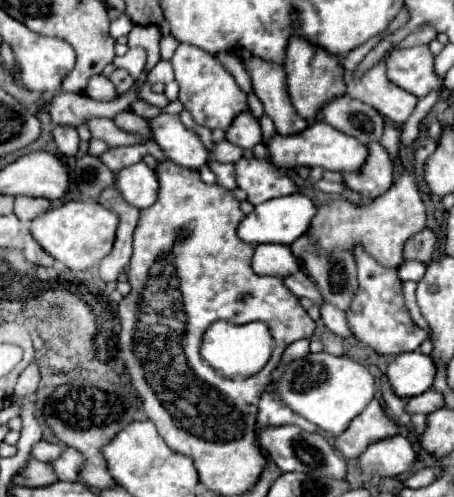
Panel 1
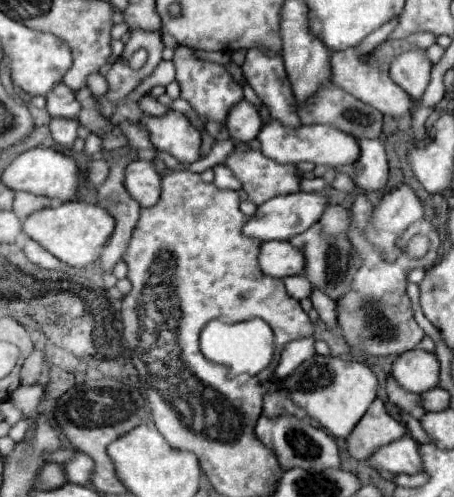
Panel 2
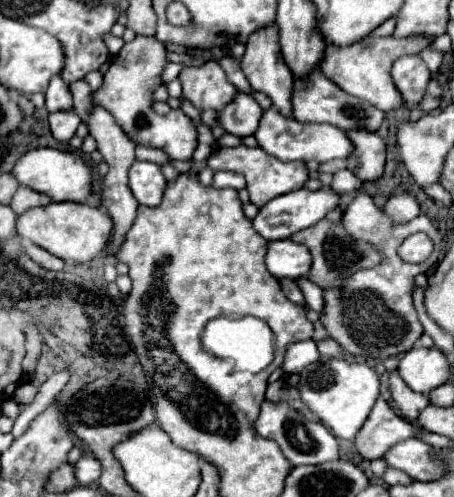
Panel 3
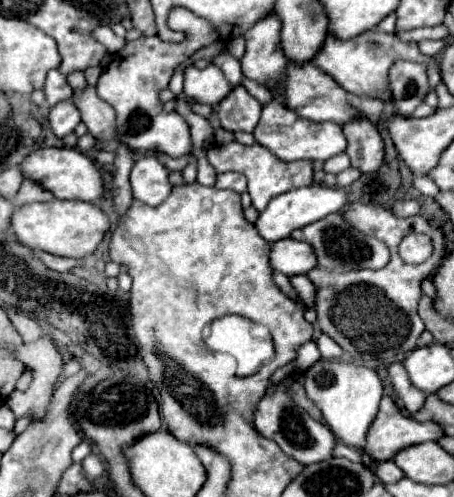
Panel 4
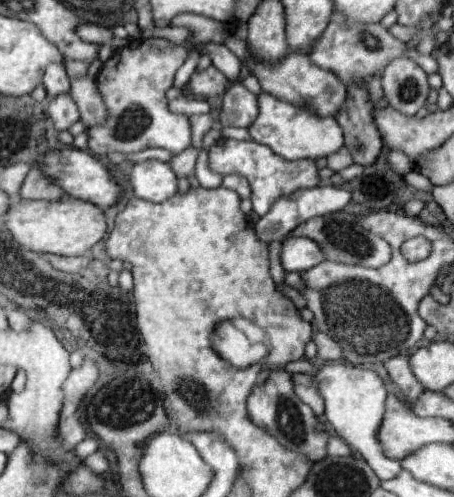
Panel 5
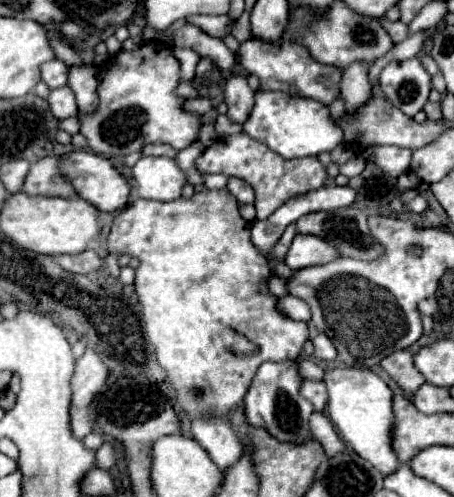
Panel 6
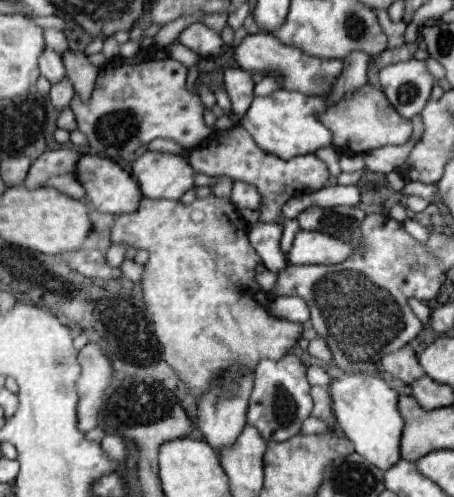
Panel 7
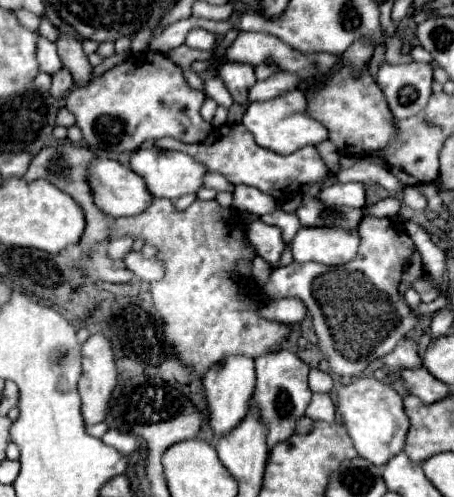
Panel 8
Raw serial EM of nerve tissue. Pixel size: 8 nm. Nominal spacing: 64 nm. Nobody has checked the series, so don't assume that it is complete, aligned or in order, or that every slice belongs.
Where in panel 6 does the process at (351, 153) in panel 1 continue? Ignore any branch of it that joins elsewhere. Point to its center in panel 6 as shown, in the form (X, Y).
(294, 128)

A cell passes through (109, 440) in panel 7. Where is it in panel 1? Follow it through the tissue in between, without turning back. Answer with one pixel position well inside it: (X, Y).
(67, 467)

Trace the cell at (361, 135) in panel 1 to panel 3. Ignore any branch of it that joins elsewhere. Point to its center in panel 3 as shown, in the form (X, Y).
(317, 100)

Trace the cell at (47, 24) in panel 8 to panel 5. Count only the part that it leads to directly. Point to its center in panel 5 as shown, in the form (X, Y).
(75, 69)

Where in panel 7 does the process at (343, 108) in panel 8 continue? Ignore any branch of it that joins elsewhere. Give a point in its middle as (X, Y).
(368, 121)

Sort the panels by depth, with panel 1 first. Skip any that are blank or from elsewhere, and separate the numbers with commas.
1, 2, 3, 4, 5, 6, 7, 8

